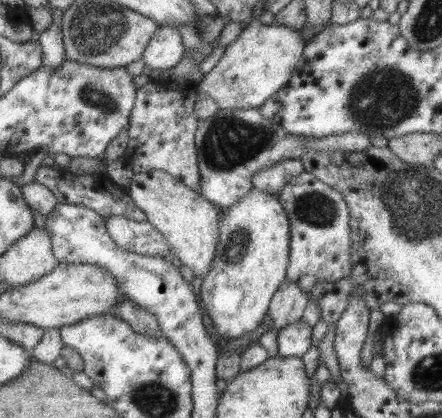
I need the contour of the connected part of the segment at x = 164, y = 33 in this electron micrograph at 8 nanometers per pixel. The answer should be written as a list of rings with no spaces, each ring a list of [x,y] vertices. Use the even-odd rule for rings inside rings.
[[[164,24],[152,33],[139,59],[155,74],[172,68],[180,60],[183,52],[179,32],[174,27]]]

